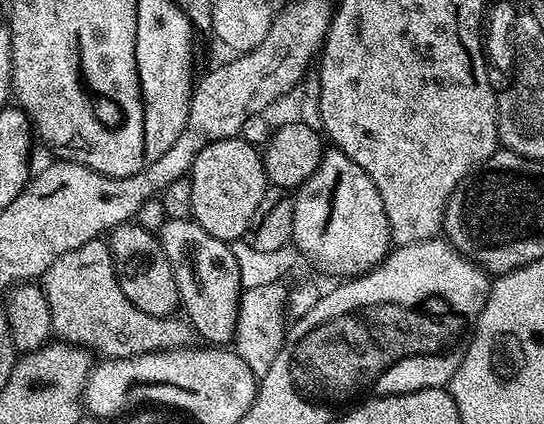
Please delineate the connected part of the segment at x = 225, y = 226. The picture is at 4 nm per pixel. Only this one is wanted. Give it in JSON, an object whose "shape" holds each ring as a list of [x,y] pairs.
{"shape":[[[242,136],[218,140],[214,144],[204,146],[202,152],[198,152],[190,177],[192,179],[192,218],[195,222],[203,230],[210,232],[210,236],[223,242],[232,244],[235,243],[235,238],[243,239],[248,233],[250,216],[254,216],[254,211],[257,210],[258,203],[262,201],[262,196],[270,189],[261,151]]]}

